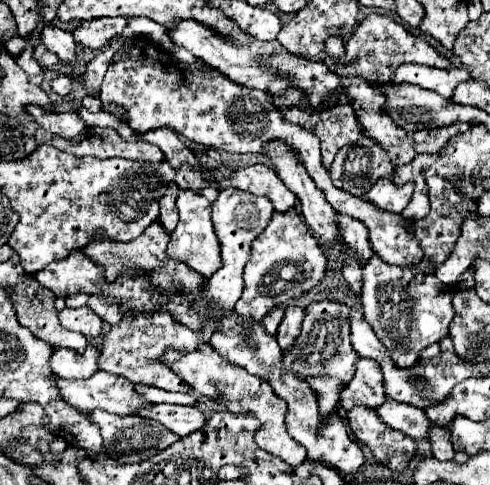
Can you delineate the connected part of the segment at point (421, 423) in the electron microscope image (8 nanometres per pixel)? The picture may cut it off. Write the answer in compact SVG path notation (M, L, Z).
M386 400L376 414L394 430L400 430L404 434L408 434L414 440L430 440L430 426L434 426L426 412L410 406L410 404L398 404L394 400Z

